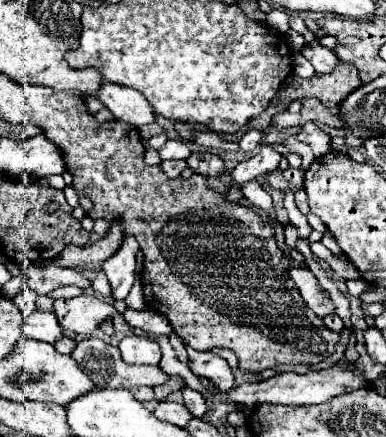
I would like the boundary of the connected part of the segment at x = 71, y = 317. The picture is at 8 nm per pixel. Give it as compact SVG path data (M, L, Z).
M79 295L73 299L57 299L55 315L65 331L77 335L91 335L101 321L115 315L113 303L107 303L99 297Z

